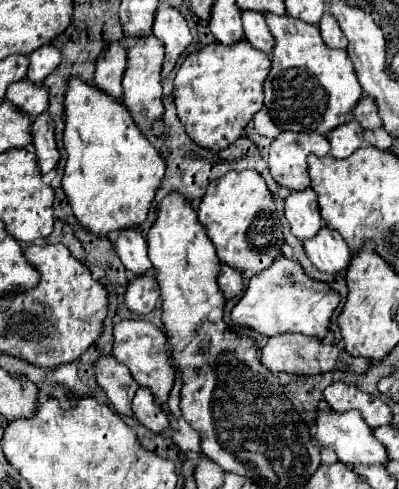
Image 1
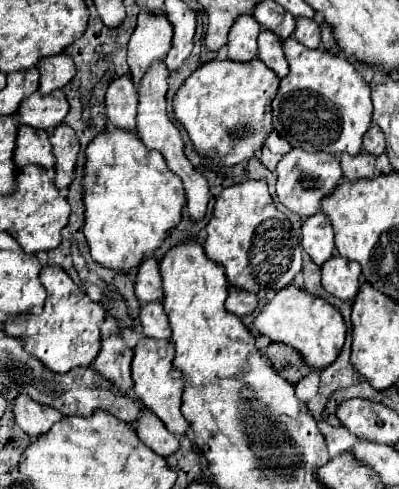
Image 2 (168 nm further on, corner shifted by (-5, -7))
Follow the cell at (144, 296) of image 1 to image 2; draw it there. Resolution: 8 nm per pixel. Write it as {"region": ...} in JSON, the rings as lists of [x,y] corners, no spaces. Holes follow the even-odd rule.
{"region":[[[162,303],[142,305],[142,309],[140,309],[140,323],[142,323],[142,331],[144,331],[146,337],[170,341],[172,329],[170,329],[168,317],[166,317],[166,313],[162,309]]]}

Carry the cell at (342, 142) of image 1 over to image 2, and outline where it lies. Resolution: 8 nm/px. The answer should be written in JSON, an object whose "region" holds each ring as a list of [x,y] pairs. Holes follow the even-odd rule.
{"region":[[[342,153],[340,155],[340,165],[344,171],[344,177],[348,181],[360,181],[360,179],[372,179],[376,177],[376,169],[374,169],[374,157],[368,153],[360,153],[356,157]]]}

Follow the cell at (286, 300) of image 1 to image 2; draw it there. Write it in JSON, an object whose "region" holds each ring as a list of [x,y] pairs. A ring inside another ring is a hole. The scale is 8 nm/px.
{"region":[[[294,285],[280,289],[276,297],[264,307],[264,311],[258,313],[254,325],[272,341],[294,347],[302,355],[304,363],[312,369],[326,369],[332,365],[346,341],[346,323],[342,321],[340,311],[322,297],[314,297],[306,289],[296,289]]]}

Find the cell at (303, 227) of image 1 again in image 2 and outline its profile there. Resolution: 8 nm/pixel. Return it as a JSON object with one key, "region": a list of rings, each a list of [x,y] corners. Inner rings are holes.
{"region":[[[316,213],[306,219],[302,227],[302,247],[320,267],[334,255],[334,229],[324,213]]]}

